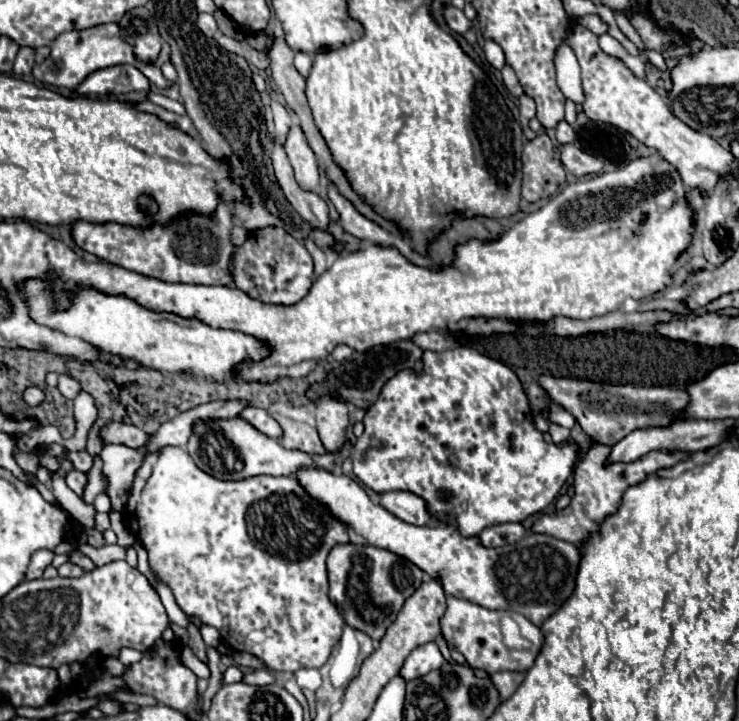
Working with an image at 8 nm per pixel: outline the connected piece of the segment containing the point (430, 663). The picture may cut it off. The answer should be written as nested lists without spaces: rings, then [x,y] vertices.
[[[428,642],[428,644],[422,644],[418,646],[404,662],[402,670],[400,670],[400,676],[404,680],[412,680],[412,678],[420,678],[436,668],[440,668],[444,664],[444,656],[438,648],[436,642]]]

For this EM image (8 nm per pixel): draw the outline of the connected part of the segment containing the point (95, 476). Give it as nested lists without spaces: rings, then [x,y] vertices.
[[[94,458],[94,468],[88,472],[88,486],[86,486],[86,492],[84,492],[84,502],[94,502],[94,498],[102,492],[102,476],[100,476],[100,468],[102,468],[102,462],[100,458]]]

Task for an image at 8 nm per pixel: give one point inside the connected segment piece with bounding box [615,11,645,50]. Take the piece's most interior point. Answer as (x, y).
(621, 20)

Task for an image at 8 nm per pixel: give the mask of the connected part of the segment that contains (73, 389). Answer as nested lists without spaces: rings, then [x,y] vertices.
[[[58,376],[58,390],[66,398],[76,398],[76,394],[80,392],[80,384],[72,376]]]

